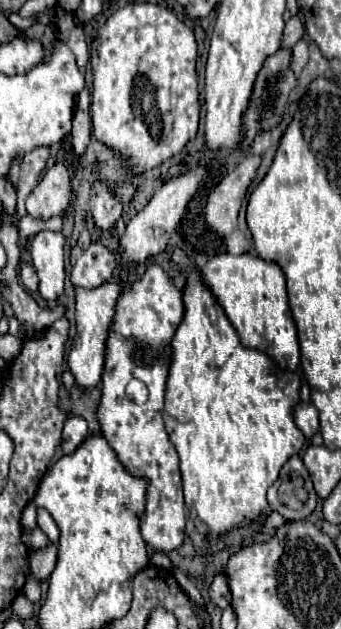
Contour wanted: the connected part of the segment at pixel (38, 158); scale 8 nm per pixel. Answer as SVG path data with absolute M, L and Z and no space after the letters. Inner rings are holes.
M35 148L33 152L25 154L21 162L21 186L19 186L19 202L17 202L19 216L25 214L25 198L35 188L39 174L47 164L47 158L49 158L49 148Z

